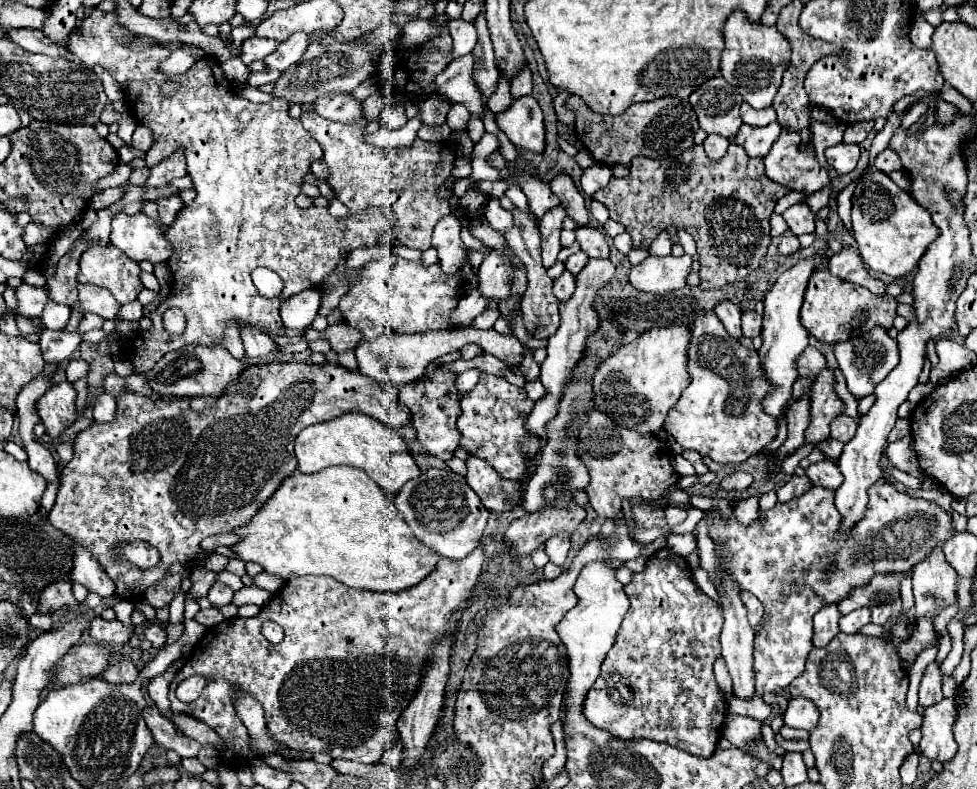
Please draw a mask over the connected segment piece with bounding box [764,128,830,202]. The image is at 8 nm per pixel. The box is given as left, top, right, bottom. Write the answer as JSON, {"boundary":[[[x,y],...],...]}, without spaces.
{"boundary":[[[782,128],[782,134],[780,134],[778,140],[774,142],[770,154],[764,158],[764,166],[766,166],[766,176],[768,176],[772,182],[776,182],[776,184],[780,184],[780,186],[786,186],[786,188],[790,188],[790,190],[804,192],[804,200],[802,200],[802,202],[806,202],[806,198],[808,198],[810,194],[814,194],[814,192],[826,188],[826,186],[830,184],[830,176],[828,176],[828,170],[818,164],[816,154],[814,154],[814,152],[800,150],[800,146],[802,146],[800,134],[794,132],[794,130]]]}

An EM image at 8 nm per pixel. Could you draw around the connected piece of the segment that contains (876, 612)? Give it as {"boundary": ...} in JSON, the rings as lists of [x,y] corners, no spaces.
{"boundary":[[[890,604],[872,608],[872,622],[874,622],[874,624],[884,626],[884,624],[888,622],[888,618],[890,618],[890,616],[892,616],[892,606],[890,606]]]}

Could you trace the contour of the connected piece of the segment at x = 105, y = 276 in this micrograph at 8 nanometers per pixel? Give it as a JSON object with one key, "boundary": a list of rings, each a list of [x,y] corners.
{"boundary":[[[96,245],[84,252],[78,282],[110,290],[120,304],[136,300],[144,288],[140,282],[140,264],[130,260],[116,246]]]}

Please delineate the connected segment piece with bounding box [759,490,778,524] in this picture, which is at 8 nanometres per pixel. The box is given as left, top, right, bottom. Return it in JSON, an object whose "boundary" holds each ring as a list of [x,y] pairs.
{"boundary":[[[775,490],[769,491],[768,493],[763,494],[759,499],[759,513],[762,515],[760,523],[764,523],[764,514],[767,510],[774,507],[774,505],[778,502],[777,494]]]}

